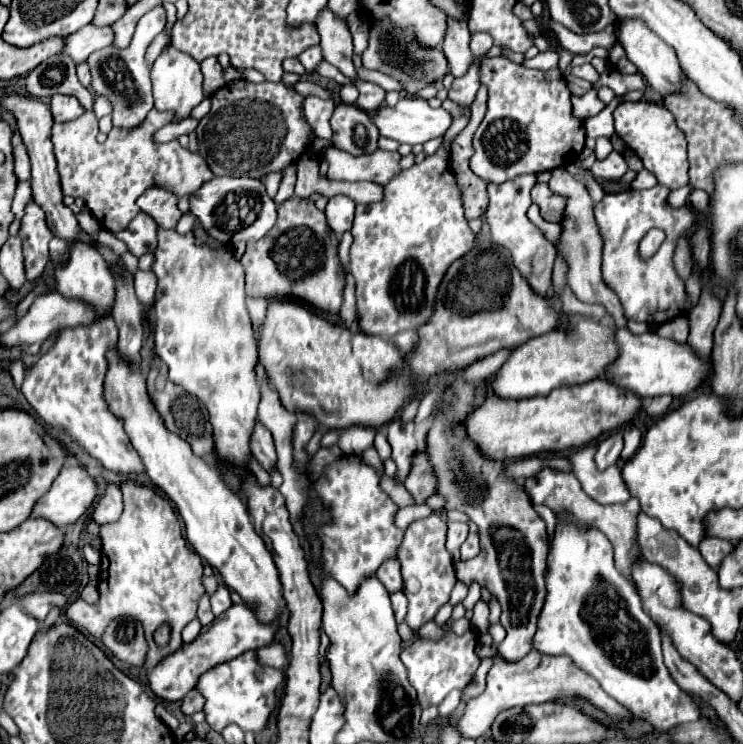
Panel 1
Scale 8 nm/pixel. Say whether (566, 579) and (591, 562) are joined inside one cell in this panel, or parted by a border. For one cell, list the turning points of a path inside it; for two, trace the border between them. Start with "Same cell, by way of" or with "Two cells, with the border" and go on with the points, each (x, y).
Same cell, by way of (576, 567)

